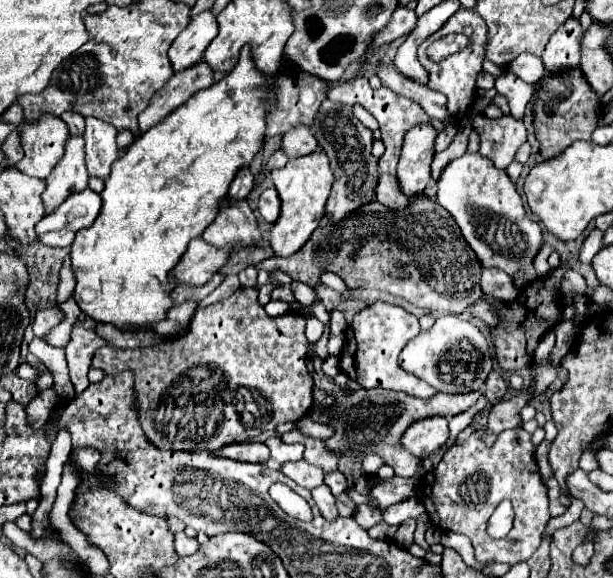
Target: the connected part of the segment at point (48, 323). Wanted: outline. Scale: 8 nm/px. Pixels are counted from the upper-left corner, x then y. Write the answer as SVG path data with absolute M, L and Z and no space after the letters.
M59 307L41 309L41 311L37 311L35 321L33 321L33 333L37 337L45 337L61 319L63 319L63 313L61 313Z

